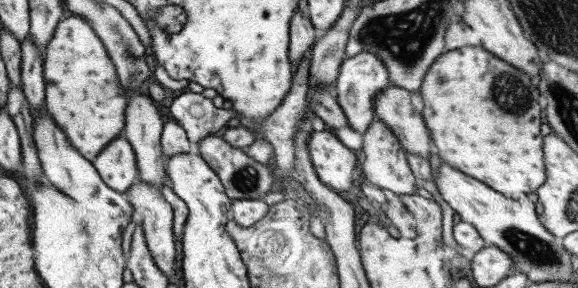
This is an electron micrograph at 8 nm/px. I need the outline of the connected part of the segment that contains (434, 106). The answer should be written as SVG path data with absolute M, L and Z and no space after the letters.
M465 45L441 54L423 77L420 90L422 117L443 162L473 176L505 196L533 194L546 179L543 136L539 132L543 103L536 81L520 68L496 57L483 47Z

